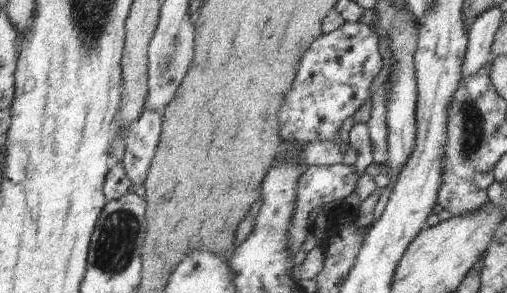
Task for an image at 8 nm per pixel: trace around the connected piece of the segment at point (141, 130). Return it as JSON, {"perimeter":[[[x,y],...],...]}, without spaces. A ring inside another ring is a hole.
{"perimeter":[[[144,110],[125,136],[125,153],[121,164],[134,186],[144,184],[148,166],[154,158],[154,150],[160,140],[160,114]]]}

